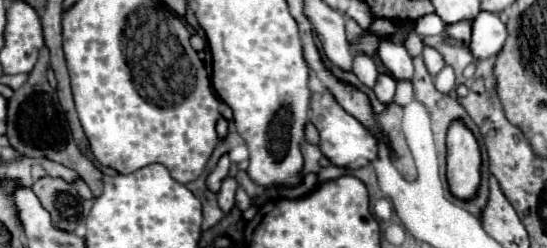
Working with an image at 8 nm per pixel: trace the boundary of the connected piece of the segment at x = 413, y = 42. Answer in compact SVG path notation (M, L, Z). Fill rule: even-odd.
M411 31L411 33L405 37L403 45L407 47L407 51L409 51L411 57L413 57L413 55L421 55L421 51L423 51L423 41L421 41L421 37L419 37L415 31Z

